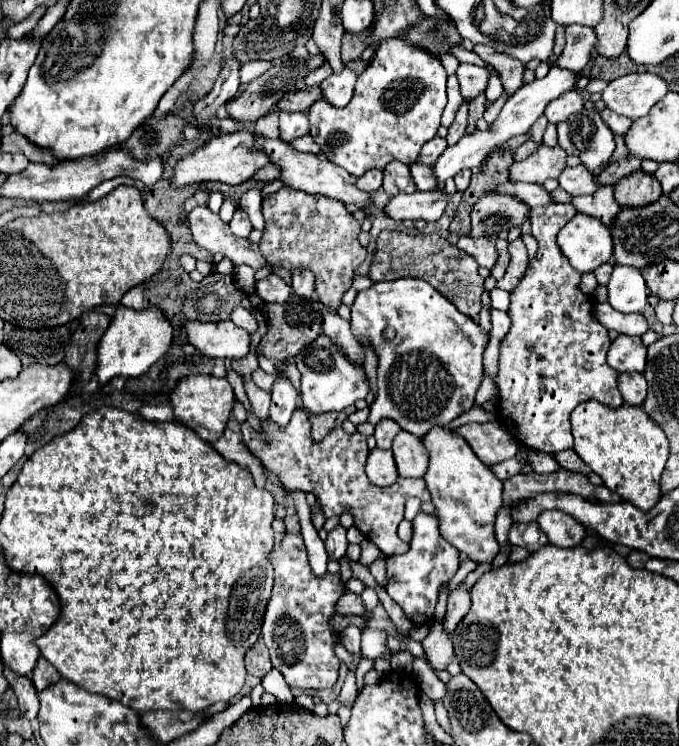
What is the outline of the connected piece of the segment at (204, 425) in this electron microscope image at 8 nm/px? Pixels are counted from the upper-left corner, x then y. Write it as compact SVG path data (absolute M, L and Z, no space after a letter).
M195 374L181 378L175 388L169 392L169 404L173 408L175 420L183 426L197 432L199 438L203 438L209 444L215 444L227 424L227 418L233 408L233 388L225 378L215 378L211 374Z

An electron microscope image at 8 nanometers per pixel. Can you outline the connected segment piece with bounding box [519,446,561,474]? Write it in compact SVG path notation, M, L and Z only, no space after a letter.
M519 446L519 448L529 454L529 464L531 464L531 468L533 468L535 472L539 472L539 474L553 474L553 472L557 472L557 468L561 468L551 454L535 452L535 450L529 450L529 448L525 448L525 446Z

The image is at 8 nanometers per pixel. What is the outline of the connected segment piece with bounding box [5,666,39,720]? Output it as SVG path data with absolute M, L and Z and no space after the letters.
M5 666L5 678L9 682L9 686L13 688L17 700L19 700L19 710L25 718L33 720L37 718L39 712L39 700L37 700L37 690L33 688L31 680L27 676L19 676L15 674L11 668Z

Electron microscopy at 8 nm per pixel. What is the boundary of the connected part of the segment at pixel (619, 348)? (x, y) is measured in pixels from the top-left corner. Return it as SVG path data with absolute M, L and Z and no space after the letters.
M617 336L607 352L607 364L619 372L643 372L647 348L641 336Z

